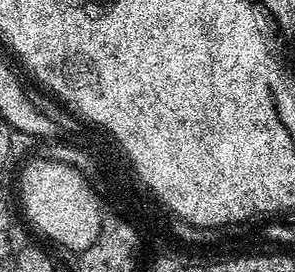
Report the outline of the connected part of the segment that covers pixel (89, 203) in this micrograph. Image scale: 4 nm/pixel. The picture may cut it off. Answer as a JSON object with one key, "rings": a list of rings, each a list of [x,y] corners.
{"rings":[[[65,160],[33,161],[21,173],[21,205],[29,216],[29,221],[45,237],[50,237],[57,245],[65,249],[80,251],[91,247],[101,230],[103,210],[99,202],[99,194],[86,174],[81,173],[75,166],[68,165]]]}

